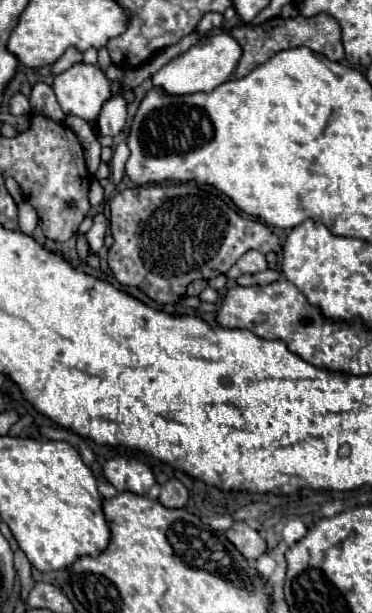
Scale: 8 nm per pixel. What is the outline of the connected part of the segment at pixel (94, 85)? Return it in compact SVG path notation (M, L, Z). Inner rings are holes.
M74 64L54 78L54 94L64 114L96 122L104 102L110 100L110 82L98 66Z

